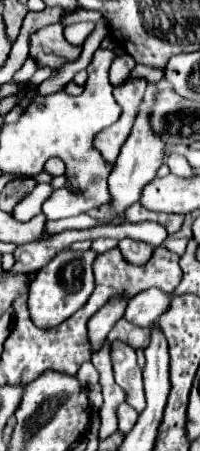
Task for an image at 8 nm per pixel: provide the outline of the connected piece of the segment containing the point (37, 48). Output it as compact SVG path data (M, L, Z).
M50 24L30 36L30 56L38 66L50 66L52 70L60 68L66 62L78 60L82 46L72 46L62 34L62 24Z

